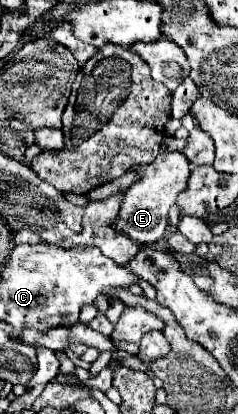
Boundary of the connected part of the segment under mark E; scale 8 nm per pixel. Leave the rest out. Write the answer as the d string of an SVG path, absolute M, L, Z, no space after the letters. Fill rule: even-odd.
M168 152L168 154L158 154L158 158L152 164L138 166L136 170L140 170L142 180L126 188L126 200L120 208L120 220L114 228L126 232L134 242L144 246L162 240L166 230L168 210L176 202L178 194L188 188L190 162L182 152Z

